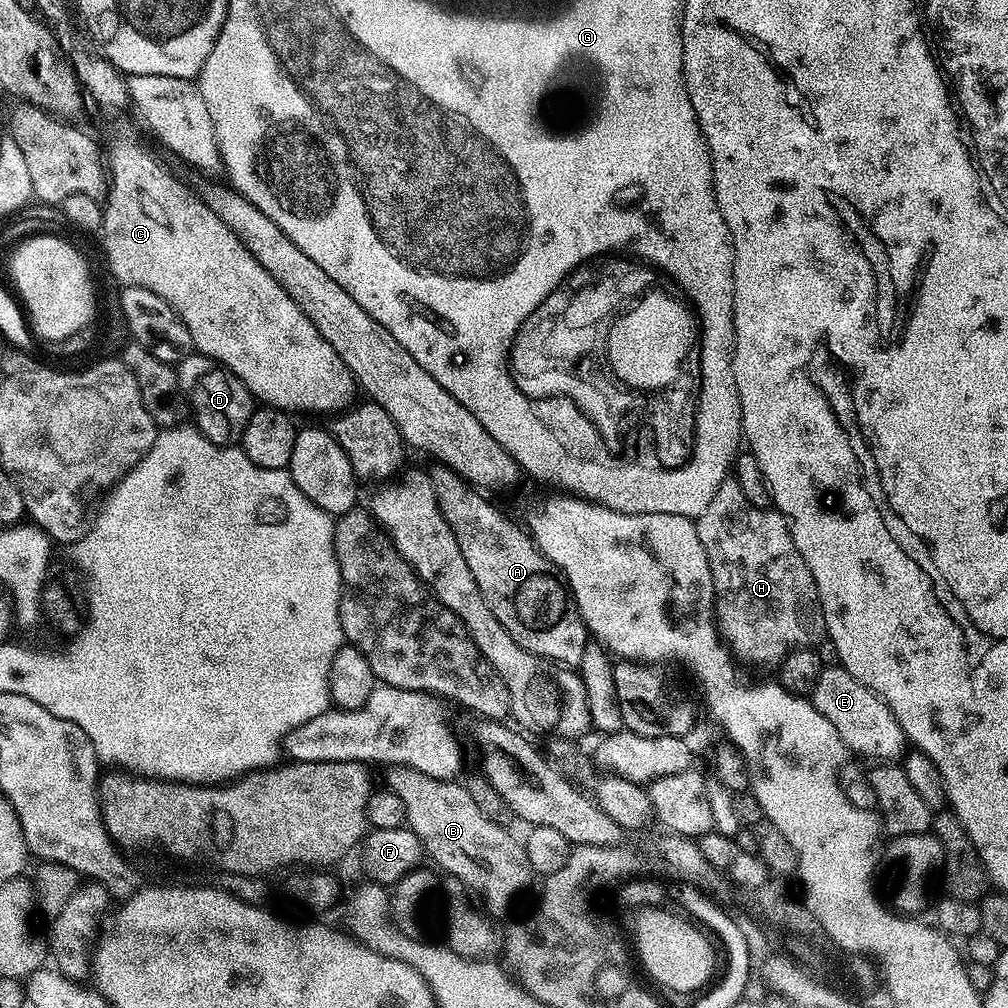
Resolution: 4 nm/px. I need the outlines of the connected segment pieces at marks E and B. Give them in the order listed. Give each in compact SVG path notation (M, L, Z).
M821 667L818 682L810 693L812 704L838 730L845 749L865 756L868 762L896 762L905 755L906 741L898 718L894 718L886 702L876 692L871 692L854 674L842 667Z
M401 764L391 765L387 772L387 787L406 802L407 827L424 843L427 857L433 860L431 863L441 873L449 872L454 879L473 888L489 904L489 909L514 907L534 879L523 843L515 840L505 825L490 822L470 799L463 783L430 778L430 774L422 774L422 770Z

